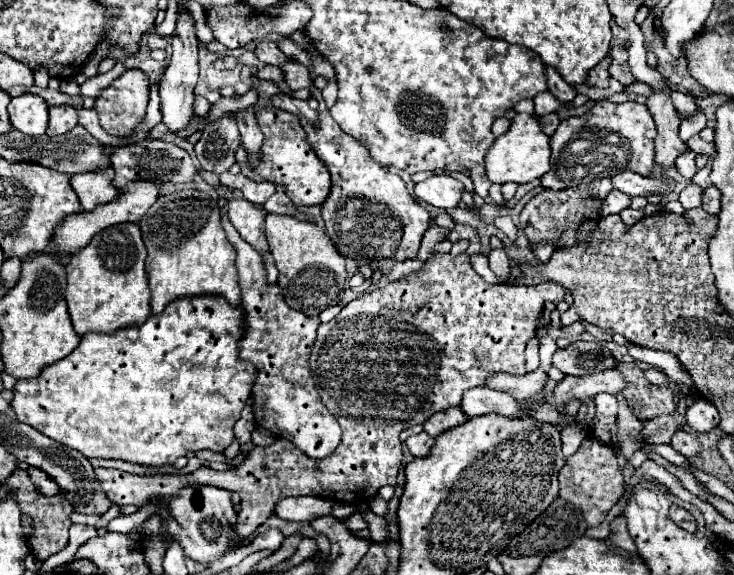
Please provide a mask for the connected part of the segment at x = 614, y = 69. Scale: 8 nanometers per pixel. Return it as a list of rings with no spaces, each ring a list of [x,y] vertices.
[[[616,46],[612,48],[610,52],[612,56],[612,66],[610,66],[610,74],[612,78],[620,80],[624,86],[630,86],[630,84],[636,84],[638,80],[632,76],[630,72],[630,66],[628,66],[628,52],[624,46]]]

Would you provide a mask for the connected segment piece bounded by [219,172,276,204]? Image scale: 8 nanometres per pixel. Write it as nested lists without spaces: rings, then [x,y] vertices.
[[[223,172],[219,174],[219,180],[221,184],[232,189],[238,188],[244,194],[244,198],[256,204],[264,204],[276,190],[272,182],[254,182],[241,173],[234,175],[230,172]]]

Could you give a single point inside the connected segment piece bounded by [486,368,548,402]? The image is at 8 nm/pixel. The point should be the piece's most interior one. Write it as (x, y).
(530, 386)

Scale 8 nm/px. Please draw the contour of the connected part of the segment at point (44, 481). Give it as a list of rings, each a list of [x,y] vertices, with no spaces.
[[[28,468],[28,476],[40,494],[56,496],[60,492],[60,488],[56,488],[56,482],[50,476],[44,476],[44,472],[40,472],[38,468]]]

